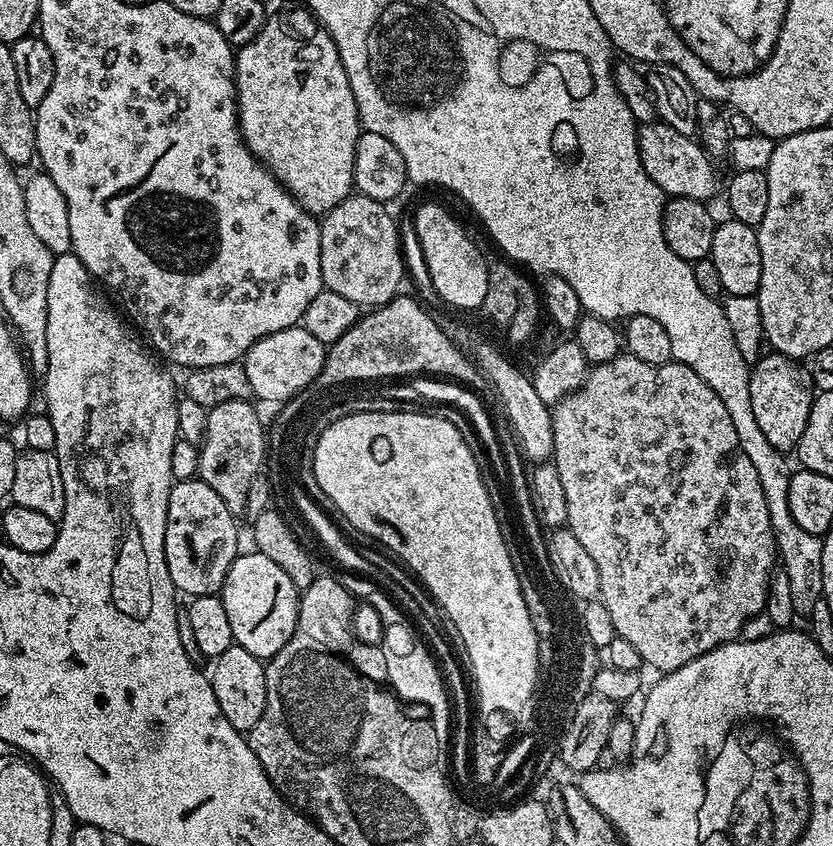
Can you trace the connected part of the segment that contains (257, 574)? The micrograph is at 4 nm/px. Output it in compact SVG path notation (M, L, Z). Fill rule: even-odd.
M249 550L245 556L244 553L237 555L236 561L232 563L226 574L224 586L218 595L222 606L226 606L226 619L230 621L233 641L241 644L246 650L250 650L250 654L257 656L261 662L268 662L276 658L276 655L291 642L292 635L297 635L300 618L298 590L281 567L270 562L270 558L266 558L260 552Z

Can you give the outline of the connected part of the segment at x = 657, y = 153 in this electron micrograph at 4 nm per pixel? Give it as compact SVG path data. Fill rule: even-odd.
M663 122L640 124L636 130L638 154L642 170L664 191L665 197L689 196L695 200L711 201L716 192L716 172L712 169L709 153L693 137L678 134L670 125Z

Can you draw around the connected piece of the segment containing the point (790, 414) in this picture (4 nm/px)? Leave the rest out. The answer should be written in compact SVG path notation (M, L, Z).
M775 350L767 354L761 355L750 368L750 406L754 406L754 419L762 434L766 434L766 442L781 454L788 454L802 438L802 430L806 430L810 418L814 399L813 373L804 369L799 359L781 356Z

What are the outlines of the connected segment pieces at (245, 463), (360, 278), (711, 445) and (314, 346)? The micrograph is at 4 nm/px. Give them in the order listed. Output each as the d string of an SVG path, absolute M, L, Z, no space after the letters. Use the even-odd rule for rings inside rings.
M231 400L207 409L206 439L199 445L199 479L204 480L206 486L210 486L210 490L214 490L214 494L218 494L231 509L246 508L248 491L261 475L260 467L264 464L266 424L260 421L254 405L247 400ZM224 488L232 488L232 492Z
M353 194L347 196L338 206L334 206L334 210L327 212L323 219L320 220L320 269L322 270L322 278L324 279L323 287L327 289L327 291L333 292L334 294L342 294L342 298L350 298L350 302L361 306L388 304L401 291L400 279L404 276L404 260L400 257L400 236L396 233L396 224L392 221L391 214L384 208L387 207L379 200Z
M621 354L608 362L602 362L589 367L587 376L583 377L582 383L576 391L565 396L559 404L551 409L551 413L552 430L554 432L554 446L552 447L551 459L558 470L558 478L562 478L562 491L566 494L566 514L568 515L566 526L574 534L574 538L578 538L578 542L582 542L586 554L590 554L590 558L594 558L594 566L598 566L599 599L604 601L606 610L610 610L610 622L614 622L614 630L617 637L630 642L630 646L634 646L634 650L638 650L641 661L647 667L649 664L650 667L657 668L657 673L660 674L678 670L682 666L686 666L686 662L690 662L694 658L714 650L720 644L727 644L728 641L737 639L743 633L740 631L743 630L744 623L747 620L754 619L759 612L761 615L765 611L768 602L768 587L772 583L774 569L778 564L778 553L776 551L776 537L770 522L770 510L766 506L766 494L762 494L762 482L758 482L758 470L754 470L750 458L746 458L746 454L741 450L738 430L734 430L734 422L730 422L730 414L726 411L726 406L722 406L722 398L718 398L718 394L714 394L714 390L710 390L710 386L706 386L706 382L702 378L698 378L698 374L694 374L694 370L690 370L690 366L679 362L650 366L646 362L634 358L631 354Z
M302 326L278 330L258 343L245 353L243 359L247 378L250 379L253 395L266 402L283 403L291 400L303 390L316 384L316 379L324 369L326 346L314 338Z

